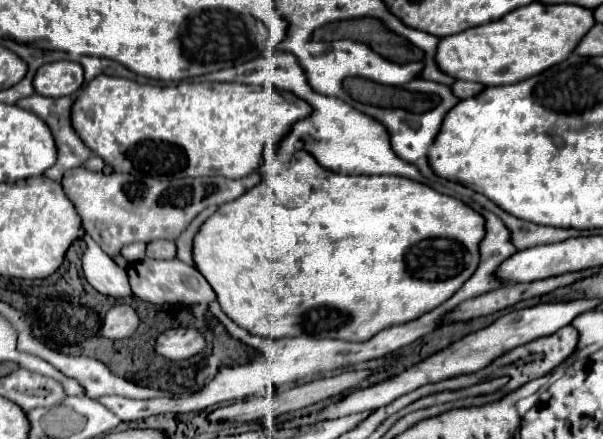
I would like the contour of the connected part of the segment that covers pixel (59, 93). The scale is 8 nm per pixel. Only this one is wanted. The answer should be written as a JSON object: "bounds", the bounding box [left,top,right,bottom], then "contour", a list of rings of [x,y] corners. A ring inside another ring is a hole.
{"bounds":[33,61,83,97],"contour":[[[55,61],[41,65],[33,87],[39,95],[45,97],[63,97],[75,95],[83,85],[83,67],[75,61]]]}

